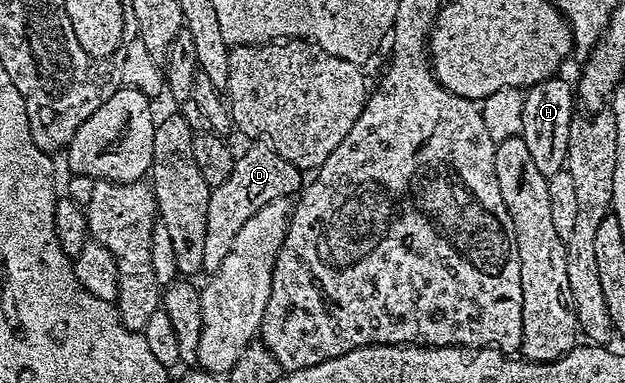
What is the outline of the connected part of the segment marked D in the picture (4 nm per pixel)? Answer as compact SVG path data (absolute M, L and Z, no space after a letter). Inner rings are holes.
M261 143L247 144L243 153L234 158L232 175L228 175L228 183L220 183L220 187L211 189L208 199L208 235L204 235L203 270L212 275L224 263L228 251L232 251L232 243L240 232L240 227L260 211L272 199L290 197L303 188L303 170L298 169L288 159L284 159L271 145Z

